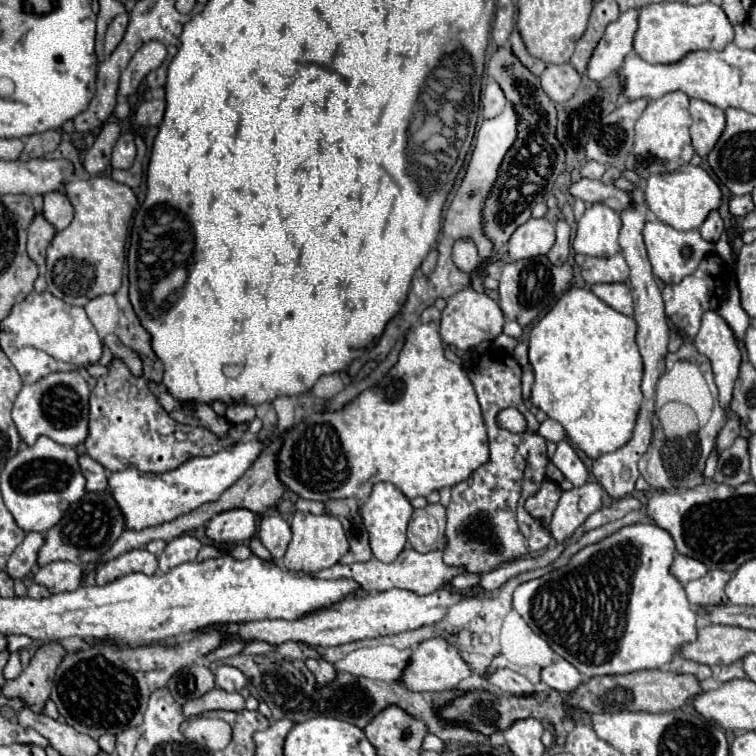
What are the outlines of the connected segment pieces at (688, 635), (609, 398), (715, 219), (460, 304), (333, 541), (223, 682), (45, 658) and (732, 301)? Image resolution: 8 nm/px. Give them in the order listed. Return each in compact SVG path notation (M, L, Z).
M655 524L625 526L609 538L585 546L567 566L521 584L513 594L513 606L531 630L543 636L543 640L585 678L661 668L671 662L681 646L697 640L697 614L683 592L683 584L669 572L673 558L675 544L663 528Z
M569 288L531 330L528 358L535 372L531 402L549 418L557 420L565 428L571 443L583 450L589 458L599 458L601 454L615 452L633 436L637 412L643 400L643 362L635 334L637 324L633 318L613 310L585 288Z
M717 210L709 212L709 216L705 218L705 222L699 226L699 232L701 232L701 236L707 242L713 242L713 244L721 238L721 234L723 234L723 220L721 220L721 216L719 216Z
M465 288L455 292L451 298L447 298L447 306L441 312L441 338L445 344L455 346L459 350L467 350L471 346L477 346L485 340L495 340L505 324L505 316L495 300L491 300L483 292L475 292L473 288Z
M295 512L291 522L291 532L293 532L293 538L283 556L283 566L289 570L303 570L303 572L315 574L323 568L331 568L333 564L337 564L339 558L349 550L347 536L343 532L341 522L329 514L315 516L307 512Z
M219 666L215 670L215 686L227 692L239 692L245 684L247 684L245 674L233 666Z
M47 642L39 646L29 666L17 678L7 680L1 692L7 698L19 696L27 702L29 708L35 708L35 712L41 712L51 692L51 680L63 656L65 656L65 648L59 642Z
M731 284L731 288L729 288L729 300L719 308L719 314L727 320L727 324L735 332L735 336L741 340L743 334L745 334L745 330L747 330L747 326L749 326L749 316L741 308L737 284Z

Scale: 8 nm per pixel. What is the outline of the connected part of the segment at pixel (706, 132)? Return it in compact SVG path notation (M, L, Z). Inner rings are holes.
M691 100L689 112L693 118L691 124L693 148L701 158L705 158L725 128L725 112L703 100Z

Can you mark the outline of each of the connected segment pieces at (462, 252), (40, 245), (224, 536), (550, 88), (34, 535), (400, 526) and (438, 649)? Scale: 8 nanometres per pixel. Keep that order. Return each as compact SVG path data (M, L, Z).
M459 240L453 248L453 260L457 268L463 268L463 272L471 272L479 264L479 252L471 240Z
M41 214L35 216L27 232L27 254L39 268L45 264L45 250L53 236L55 228L51 228L51 224L47 224L47 220Z
M227 510L211 518L205 526L205 534L215 546L227 548L249 540L255 532L255 514L247 510Z
M567 62L567 64L549 64L545 72L539 76L539 80L541 88L553 102L565 102L577 92L581 76Z
M29 532L25 540L13 550L7 562L7 572L13 580L23 578L27 572L31 572L37 566L37 554L43 542L45 542L45 536L41 532Z
M377 482L369 494L369 498L365 502L359 504L359 516L369 532L369 544L373 550L373 556L377 560L383 562L391 562L399 556L399 552L405 546L405 530L407 530L407 522L411 518L413 506L409 504L409 500L403 496L403 492L399 488L395 488L391 482Z
M431 638L421 642L413 654L411 654L411 664L407 664L407 672L403 672L401 682L407 684L413 692L443 692L443 690L453 690L461 680L471 676L469 664L461 658L459 650L451 646L445 638Z

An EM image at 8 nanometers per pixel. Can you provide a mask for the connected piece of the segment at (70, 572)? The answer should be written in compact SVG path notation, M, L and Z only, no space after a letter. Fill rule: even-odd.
M51 562L47 566L37 568L33 580L37 584L43 584L51 594L71 592L79 588L83 580L83 568L73 562Z

